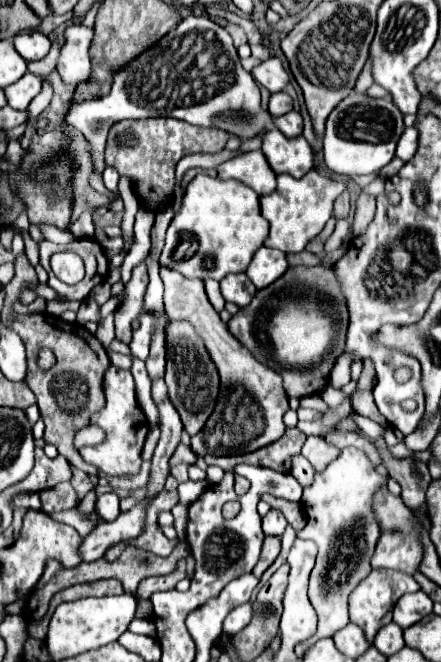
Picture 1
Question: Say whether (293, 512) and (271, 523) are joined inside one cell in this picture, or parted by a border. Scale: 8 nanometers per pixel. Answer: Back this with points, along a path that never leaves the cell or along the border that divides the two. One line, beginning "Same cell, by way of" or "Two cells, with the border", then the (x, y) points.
Two cells, with the border (271, 507), (274, 507), (276, 510), (280, 510), (280, 512), (284, 514), (284, 516), (286, 517), (286, 520), (289, 522), (289, 525)

